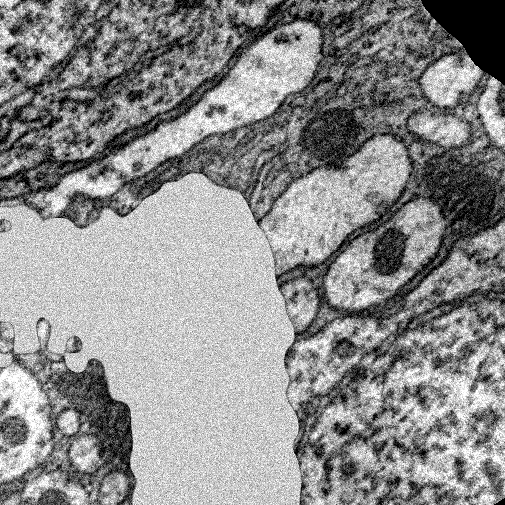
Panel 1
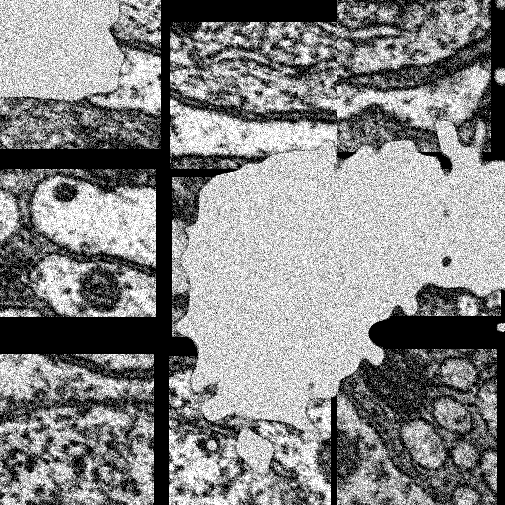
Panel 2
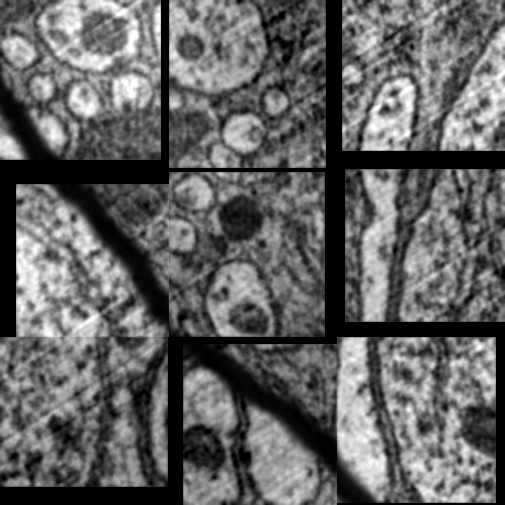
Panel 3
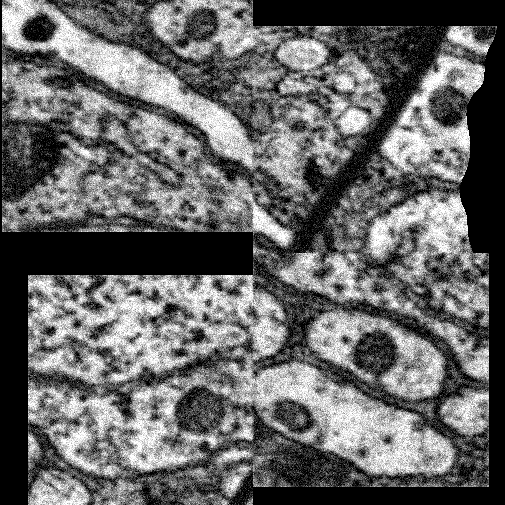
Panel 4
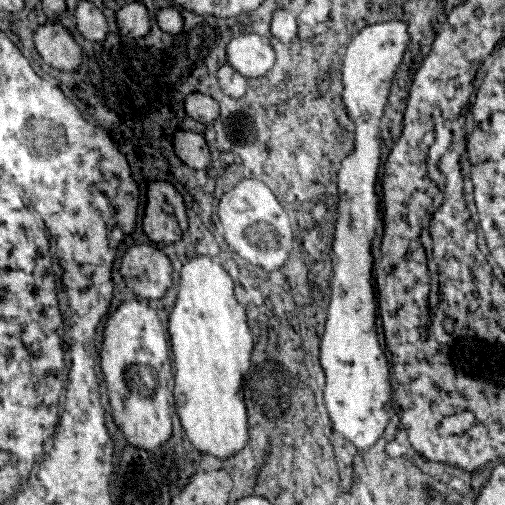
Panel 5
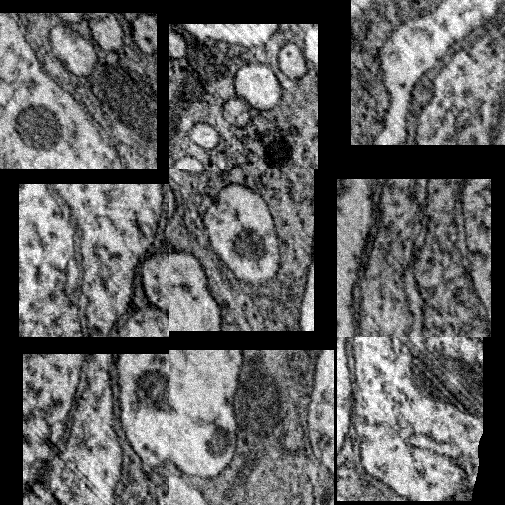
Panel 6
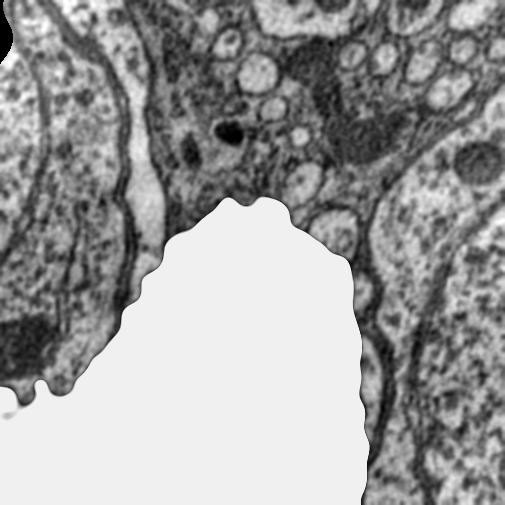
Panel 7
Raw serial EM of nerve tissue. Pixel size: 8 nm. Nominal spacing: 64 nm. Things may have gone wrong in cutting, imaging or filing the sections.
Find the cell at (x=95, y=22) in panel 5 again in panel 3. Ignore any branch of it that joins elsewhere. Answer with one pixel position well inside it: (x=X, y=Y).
(x=80, y=98)

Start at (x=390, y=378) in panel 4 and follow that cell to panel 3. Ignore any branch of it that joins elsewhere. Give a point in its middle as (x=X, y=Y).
(x=199, y=422)

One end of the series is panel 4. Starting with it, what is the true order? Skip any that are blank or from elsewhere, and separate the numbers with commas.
4, 7, 6, 2, 5, 1, 3

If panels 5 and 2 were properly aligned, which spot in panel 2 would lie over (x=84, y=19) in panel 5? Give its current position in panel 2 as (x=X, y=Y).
(x=457, y=426)

